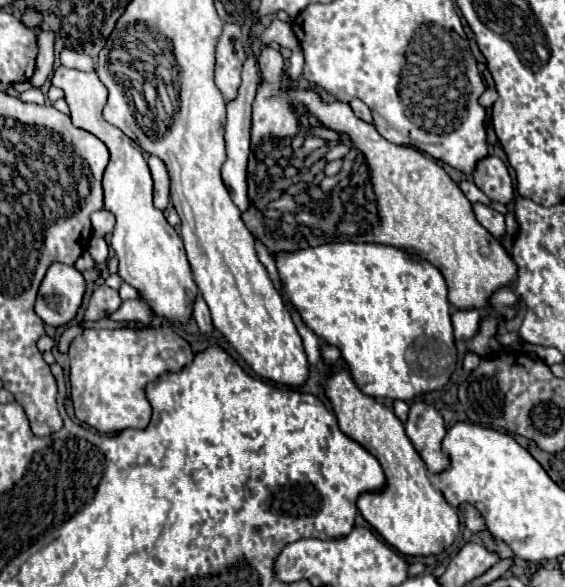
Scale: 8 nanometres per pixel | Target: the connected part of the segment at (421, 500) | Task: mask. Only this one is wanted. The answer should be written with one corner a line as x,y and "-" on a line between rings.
322,343
322,355
334,369
334,375
326,379
326,395
334,407
342,433
372,453
386,475
384,491
360,495
358,511
382,535
382,539
402,555
428,557
446,551
458,535
458,509
448,505
444,495
432,487
426,465
412,441
406,437
404,425
394,411
356,389
356,383
340,361
338,349

